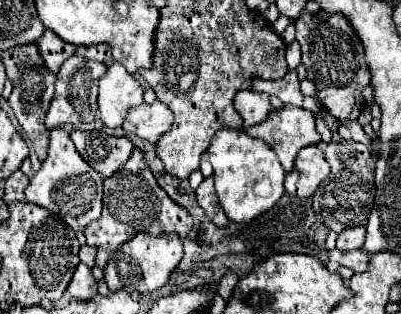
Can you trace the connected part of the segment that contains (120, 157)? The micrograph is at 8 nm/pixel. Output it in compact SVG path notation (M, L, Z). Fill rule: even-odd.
M73 131L71 139L79 155L105 179L111 177L133 151L133 143L127 137L113 137L99 131Z

